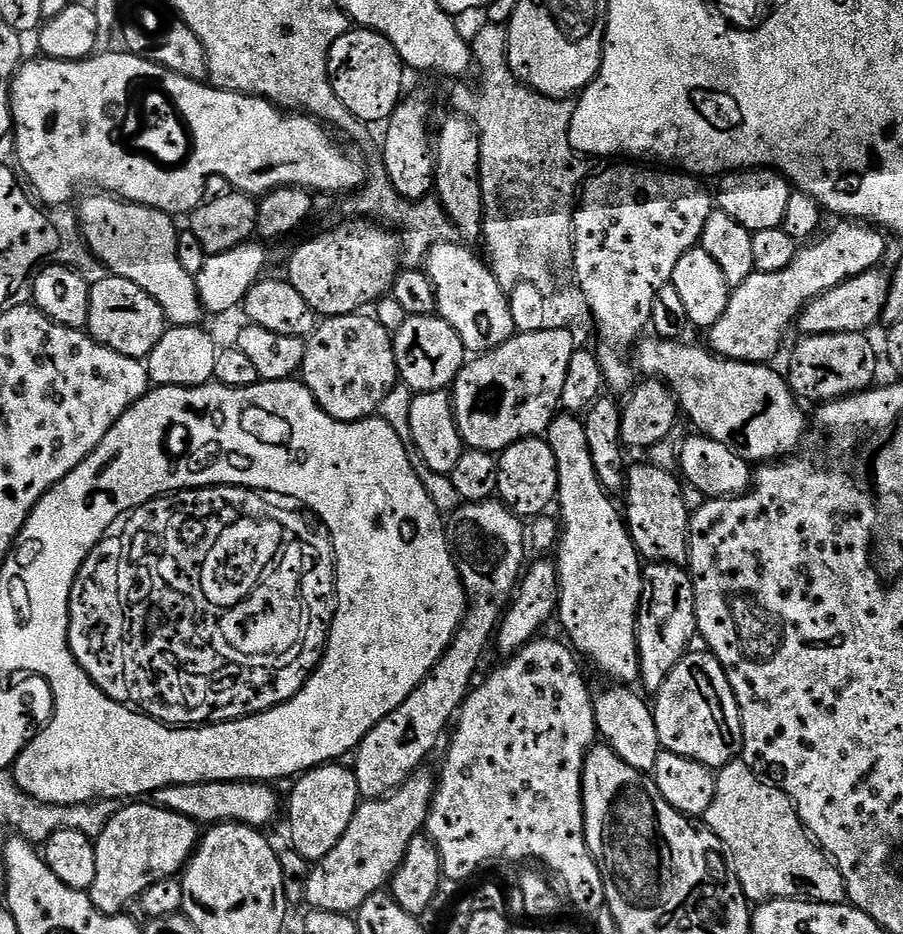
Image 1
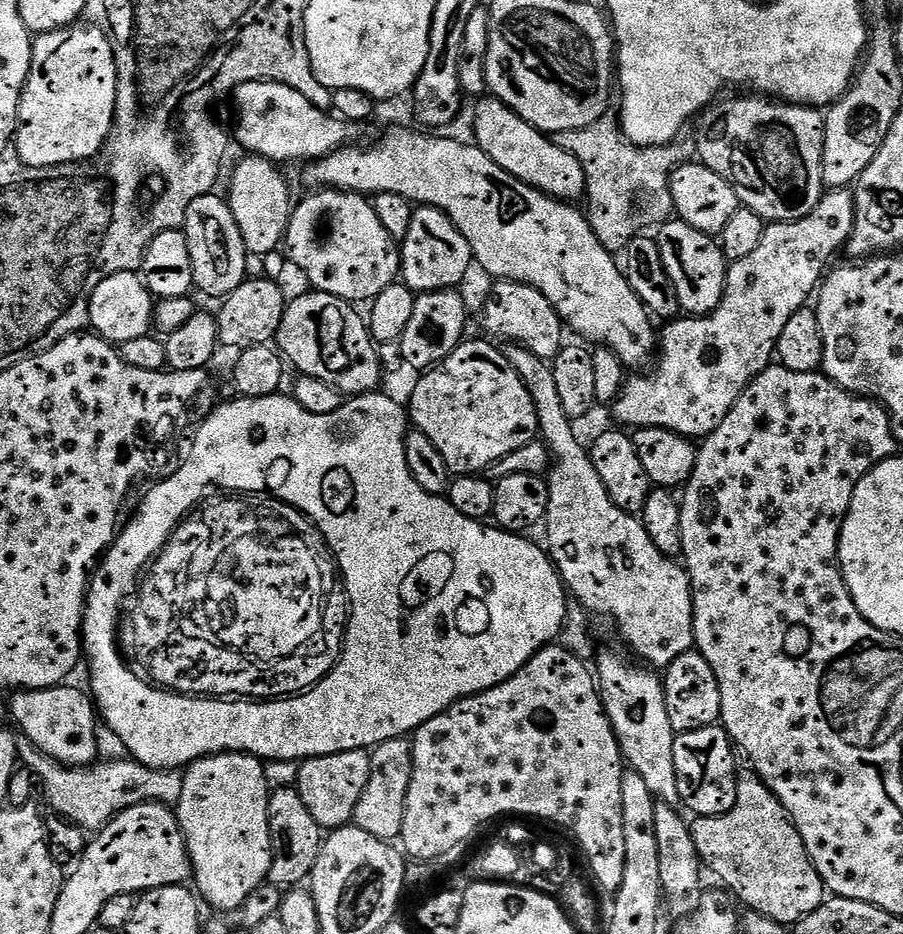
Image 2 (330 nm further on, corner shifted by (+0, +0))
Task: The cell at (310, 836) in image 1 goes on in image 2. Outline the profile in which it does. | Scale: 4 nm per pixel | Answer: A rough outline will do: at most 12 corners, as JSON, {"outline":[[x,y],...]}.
{"outline":[[364,750],[314,756],[294,787],[325,830],[352,824],[370,778]]}

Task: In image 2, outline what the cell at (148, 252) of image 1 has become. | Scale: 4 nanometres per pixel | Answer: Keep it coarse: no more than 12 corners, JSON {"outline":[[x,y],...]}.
{"outline":[[103,27],[42,32],[14,147],[35,168],[100,155],[118,57]]}

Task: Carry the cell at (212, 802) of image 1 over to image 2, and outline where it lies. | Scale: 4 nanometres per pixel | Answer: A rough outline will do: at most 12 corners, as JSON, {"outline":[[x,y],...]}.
{"outline":[[85,689],[13,691],[19,735],[67,767],[97,759]]}

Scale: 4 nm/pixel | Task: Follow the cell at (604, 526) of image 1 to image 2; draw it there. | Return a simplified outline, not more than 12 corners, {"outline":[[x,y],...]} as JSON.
{"outline":[[594,660],[625,765],[680,804],[674,733],[655,671]]}

